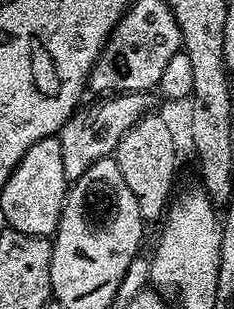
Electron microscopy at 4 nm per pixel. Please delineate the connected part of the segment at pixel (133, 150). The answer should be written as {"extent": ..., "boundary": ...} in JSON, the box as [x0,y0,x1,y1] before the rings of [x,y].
{"extent":[112,114,178,221],"boundary":[[[147,114],[135,127],[128,129],[128,133],[120,137],[112,156],[116,165],[120,165],[120,173],[128,189],[132,189],[136,197],[136,205],[140,205],[140,217],[143,221],[161,220],[165,216],[175,194],[174,170],[178,167],[178,147],[174,144],[174,131],[160,116],[154,114]]]}

